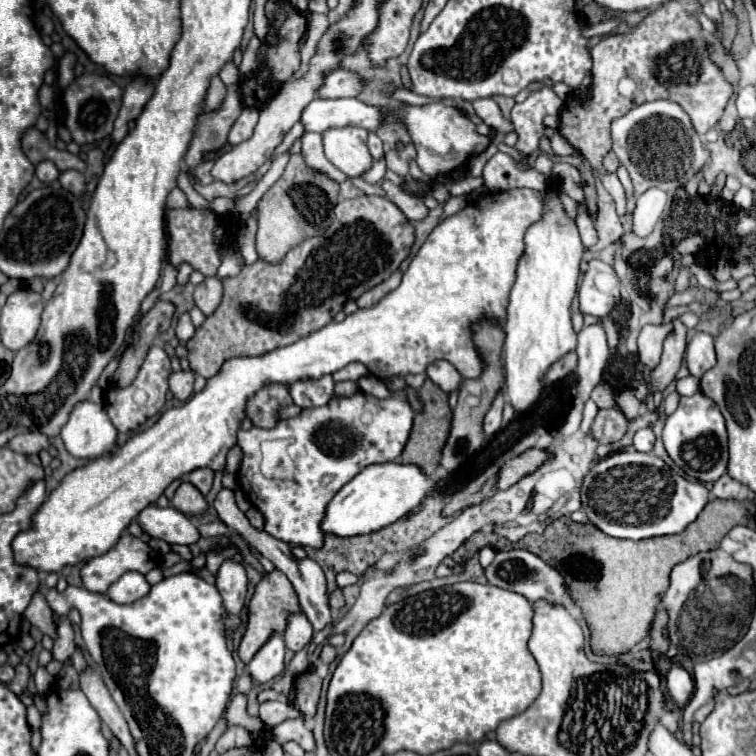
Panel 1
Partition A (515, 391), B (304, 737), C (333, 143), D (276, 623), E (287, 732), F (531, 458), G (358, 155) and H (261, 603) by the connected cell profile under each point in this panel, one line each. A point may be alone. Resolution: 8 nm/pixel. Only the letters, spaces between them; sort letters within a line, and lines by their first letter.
A
B E
C G
D H
F

